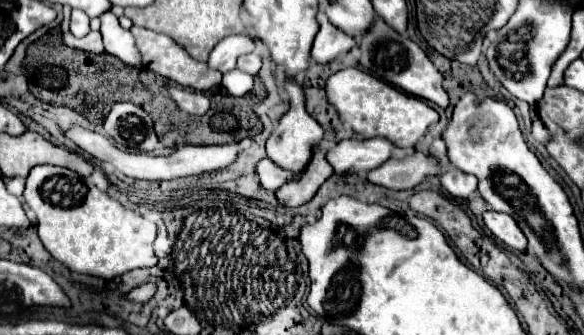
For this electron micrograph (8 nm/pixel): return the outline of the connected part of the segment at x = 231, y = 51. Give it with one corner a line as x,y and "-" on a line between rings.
249,33
225,37
223,41
219,41
219,43
213,47
207,65
209,65
211,69
221,71
221,73
229,73
229,71
235,69
237,57
241,57
241,55
245,55
245,53
251,53
253,47
255,47
255,45
253,45
253,39
249,37

